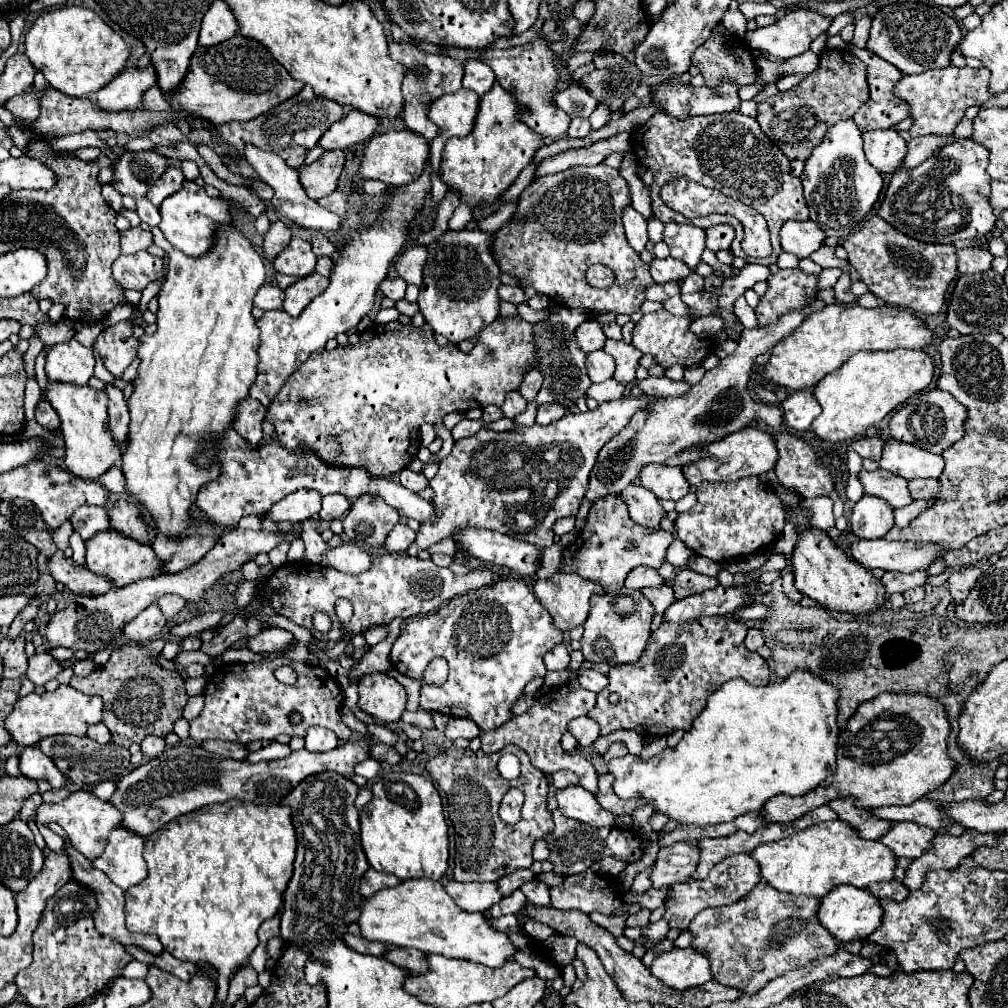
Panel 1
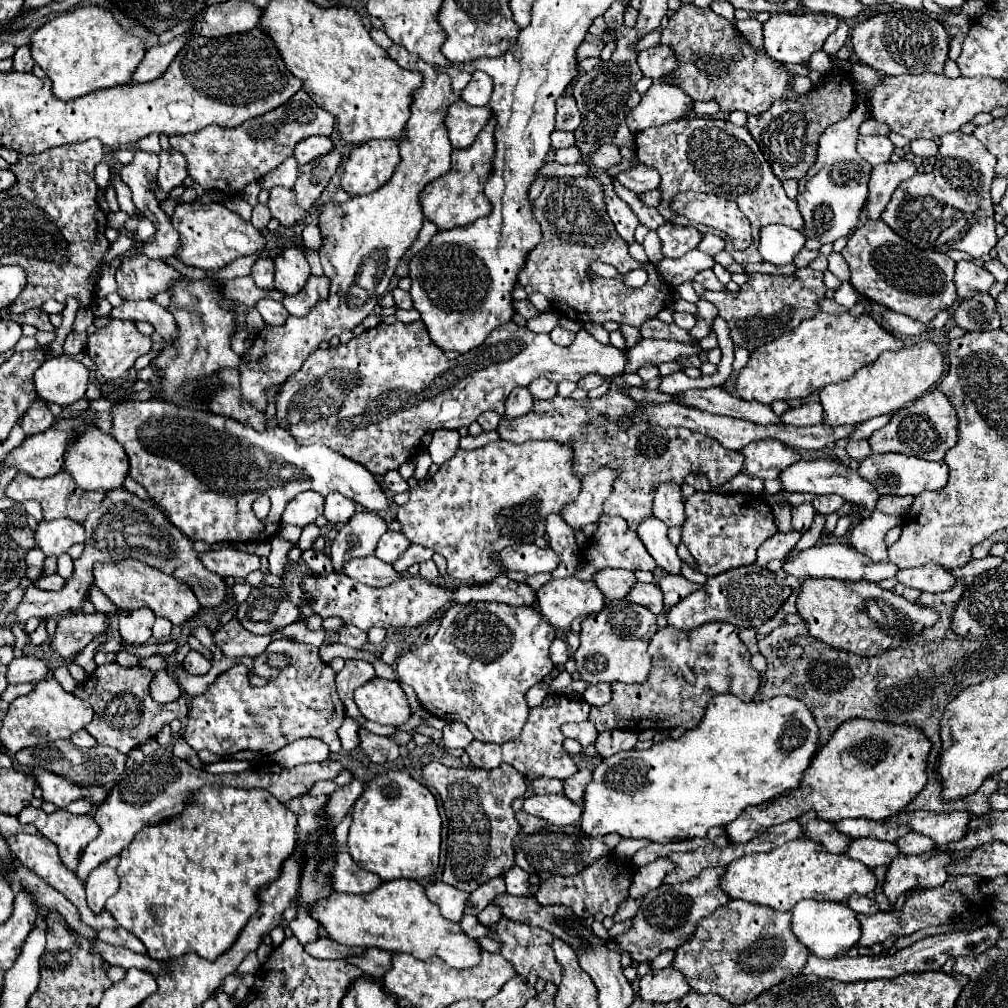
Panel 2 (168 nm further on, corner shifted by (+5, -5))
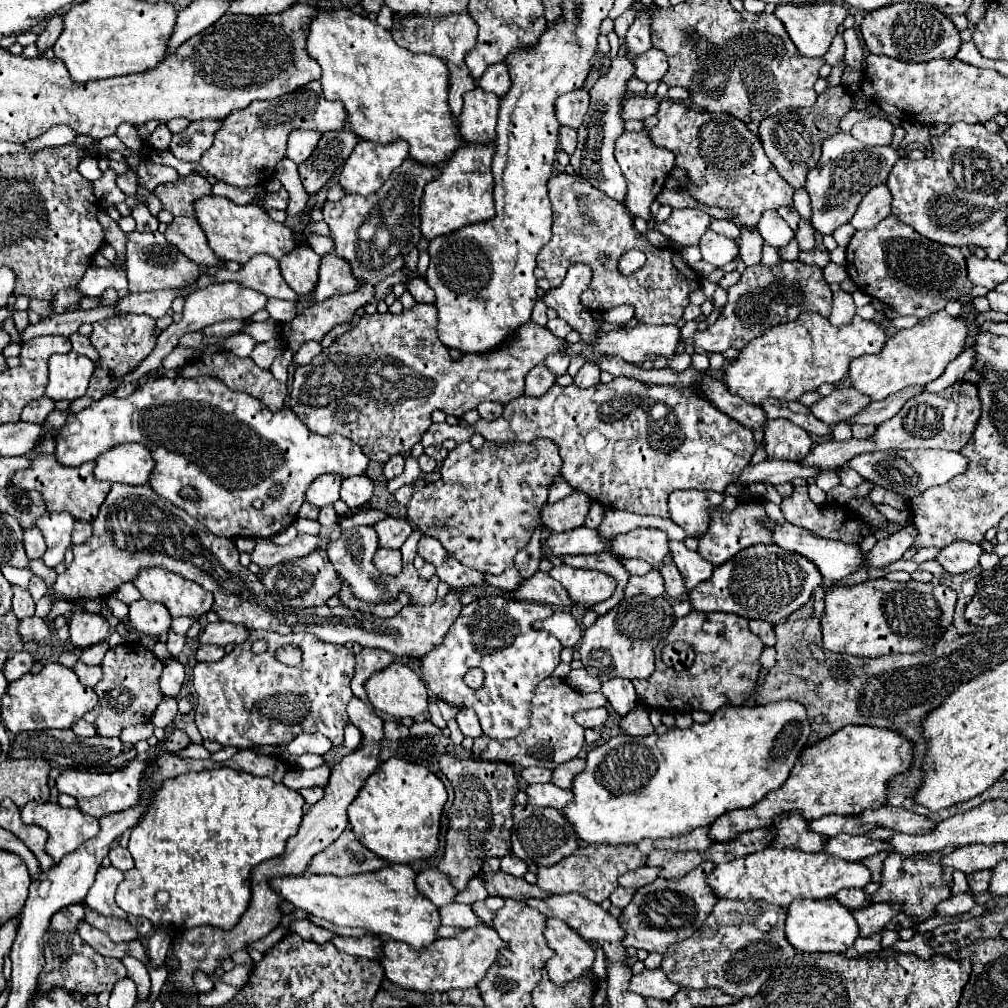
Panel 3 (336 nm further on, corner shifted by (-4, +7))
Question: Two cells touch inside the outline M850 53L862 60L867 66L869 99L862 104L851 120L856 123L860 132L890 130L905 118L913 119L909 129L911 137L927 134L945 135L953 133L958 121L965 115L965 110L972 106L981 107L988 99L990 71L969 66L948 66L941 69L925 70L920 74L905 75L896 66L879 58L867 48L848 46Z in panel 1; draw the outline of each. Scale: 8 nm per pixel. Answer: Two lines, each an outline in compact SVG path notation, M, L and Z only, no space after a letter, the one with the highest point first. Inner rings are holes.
M848 46L848 50L854 56L858 57L858 59L862 60L863 64L866 64L868 72L869 99L851 116L851 120L856 123L860 132L890 130L905 118L910 117L910 104L895 93L896 84L900 82L900 79L905 74L902 74L896 66L890 64L890 62L886 62L883 58L879 58L879 56L870 52L867 48Z
M948 66L941 69L925 70L920 74L904 75L895 86L895 93L910 104L910 117L913 119L909 129L911 137L927 134L945 135L953 133L958 121L965 115L965 110L972 106L981 107L988 99L990 71L969 66Z

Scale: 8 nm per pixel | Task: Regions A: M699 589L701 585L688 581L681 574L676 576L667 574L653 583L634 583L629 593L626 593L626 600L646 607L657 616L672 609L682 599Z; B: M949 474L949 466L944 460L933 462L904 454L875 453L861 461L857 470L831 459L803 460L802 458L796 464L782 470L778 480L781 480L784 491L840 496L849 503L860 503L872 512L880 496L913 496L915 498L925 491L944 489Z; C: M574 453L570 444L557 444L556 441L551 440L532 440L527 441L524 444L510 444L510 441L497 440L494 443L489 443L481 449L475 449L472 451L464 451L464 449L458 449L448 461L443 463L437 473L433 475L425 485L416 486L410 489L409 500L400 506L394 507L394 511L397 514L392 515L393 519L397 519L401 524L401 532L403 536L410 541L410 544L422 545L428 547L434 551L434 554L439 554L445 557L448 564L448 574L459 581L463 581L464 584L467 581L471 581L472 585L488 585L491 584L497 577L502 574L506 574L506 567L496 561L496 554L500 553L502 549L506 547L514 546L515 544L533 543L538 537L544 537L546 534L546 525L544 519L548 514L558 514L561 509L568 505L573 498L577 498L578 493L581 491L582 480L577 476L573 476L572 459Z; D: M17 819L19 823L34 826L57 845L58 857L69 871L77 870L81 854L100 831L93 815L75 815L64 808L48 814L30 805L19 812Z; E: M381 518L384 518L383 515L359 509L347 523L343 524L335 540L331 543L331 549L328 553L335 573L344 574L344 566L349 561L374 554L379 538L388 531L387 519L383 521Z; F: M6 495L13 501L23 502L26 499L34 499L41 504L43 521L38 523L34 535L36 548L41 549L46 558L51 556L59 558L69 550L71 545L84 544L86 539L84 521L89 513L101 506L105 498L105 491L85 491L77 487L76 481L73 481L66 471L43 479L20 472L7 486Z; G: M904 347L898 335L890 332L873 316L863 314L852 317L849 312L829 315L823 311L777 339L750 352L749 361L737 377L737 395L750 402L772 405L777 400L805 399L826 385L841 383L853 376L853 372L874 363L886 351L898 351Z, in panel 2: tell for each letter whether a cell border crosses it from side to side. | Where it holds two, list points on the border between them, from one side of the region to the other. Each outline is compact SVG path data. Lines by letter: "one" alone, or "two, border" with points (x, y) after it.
A: two, border (656, 582), (663, 597), (663, 608), (665, 610)
B: two, border (857, 470), (856, 472), (880, 495)
C: one
D: one
E: one
F: two, border (43, 520), (68, 517), (83, 524)
G: one

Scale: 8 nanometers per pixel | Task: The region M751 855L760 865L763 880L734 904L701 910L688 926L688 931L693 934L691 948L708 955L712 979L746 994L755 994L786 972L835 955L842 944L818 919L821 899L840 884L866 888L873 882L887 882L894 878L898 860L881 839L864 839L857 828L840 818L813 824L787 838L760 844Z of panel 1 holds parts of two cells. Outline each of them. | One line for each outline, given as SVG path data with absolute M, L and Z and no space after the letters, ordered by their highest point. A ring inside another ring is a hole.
M840 818L807 826L787 838L766 842L751 853L761 868L762 878L777 890L815 898L824 898L840 884L866 888L873 882L894 878L894 852L881 839L864 839L857 828Z
M763 879L734 904L701 910L688 926L688 931L693 934L691 948L708 955L713 980L723 986L738 988L743 993L755 994L782 974L806 967L839 951L842 944L818 919L820 904L821 898L794 896L777 890Z

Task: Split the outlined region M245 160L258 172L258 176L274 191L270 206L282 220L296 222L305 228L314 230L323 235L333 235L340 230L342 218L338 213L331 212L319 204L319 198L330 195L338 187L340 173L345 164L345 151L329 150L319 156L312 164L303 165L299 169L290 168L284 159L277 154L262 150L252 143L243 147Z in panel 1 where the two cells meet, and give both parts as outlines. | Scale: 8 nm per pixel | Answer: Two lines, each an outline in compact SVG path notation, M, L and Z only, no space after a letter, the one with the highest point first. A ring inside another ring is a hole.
M247 143L243 147L243 156L245 160L258 172L258 176L266 184L270 185L274 191L270 206L277 212L282 220L286 222L296 222L305 228L314 230L316 233L323 233L323 235L333 235L340 230L342 218L338 213L331 212L324 208L319 201L310 199L308 194L304 191L299 179L299 169L290 168L284 162L284 159L277 154L262 150L252 143Z
M329 150L312 164L300 167L300 184L309 198L319 201L319 198L335 192L344 164L345 151Z

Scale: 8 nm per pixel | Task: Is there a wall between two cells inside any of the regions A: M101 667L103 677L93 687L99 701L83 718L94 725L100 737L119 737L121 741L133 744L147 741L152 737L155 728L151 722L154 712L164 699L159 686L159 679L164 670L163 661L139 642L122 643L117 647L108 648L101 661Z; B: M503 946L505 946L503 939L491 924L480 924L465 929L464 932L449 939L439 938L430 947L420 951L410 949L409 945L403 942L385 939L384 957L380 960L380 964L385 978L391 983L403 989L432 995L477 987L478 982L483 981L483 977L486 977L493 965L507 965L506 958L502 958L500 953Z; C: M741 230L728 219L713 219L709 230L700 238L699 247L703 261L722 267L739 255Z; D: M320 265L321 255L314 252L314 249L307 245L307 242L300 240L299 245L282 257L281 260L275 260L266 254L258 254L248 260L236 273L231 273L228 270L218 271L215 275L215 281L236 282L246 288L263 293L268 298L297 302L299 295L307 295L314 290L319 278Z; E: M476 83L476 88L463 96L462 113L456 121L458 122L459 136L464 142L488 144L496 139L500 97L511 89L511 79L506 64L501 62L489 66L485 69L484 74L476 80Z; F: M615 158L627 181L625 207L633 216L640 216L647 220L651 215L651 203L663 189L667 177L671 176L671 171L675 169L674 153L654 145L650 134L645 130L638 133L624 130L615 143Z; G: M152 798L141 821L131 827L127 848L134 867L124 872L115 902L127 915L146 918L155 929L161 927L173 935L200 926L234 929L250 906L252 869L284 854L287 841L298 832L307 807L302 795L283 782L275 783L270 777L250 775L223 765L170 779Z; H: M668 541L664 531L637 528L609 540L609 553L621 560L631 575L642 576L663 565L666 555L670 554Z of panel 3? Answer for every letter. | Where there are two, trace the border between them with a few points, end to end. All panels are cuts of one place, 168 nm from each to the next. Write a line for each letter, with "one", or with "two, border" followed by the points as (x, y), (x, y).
A: two, border (151, 722), (127, 726), (120, 733), (120, 736)
B: one
C: two, border (709, 230), (731, 237), (738, 243)
D: two, border (279, 260), (278, 267), (281, 276), (298, 296)
E: two, border (476, 86), (487, 92), (493, 92), (499, 98)
F: one
G: one
H: two, border (621, 560), (637, 557), (645, 560), (652, 568)

